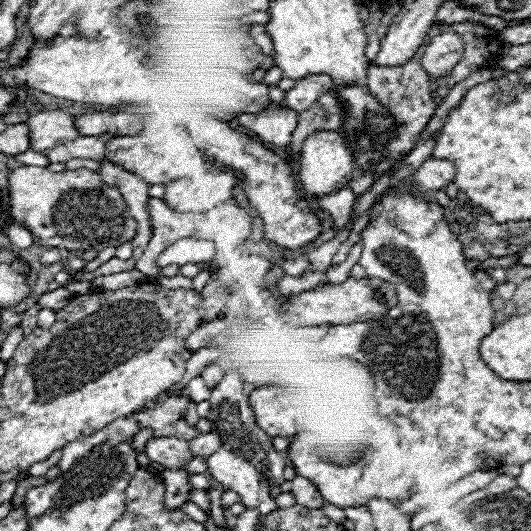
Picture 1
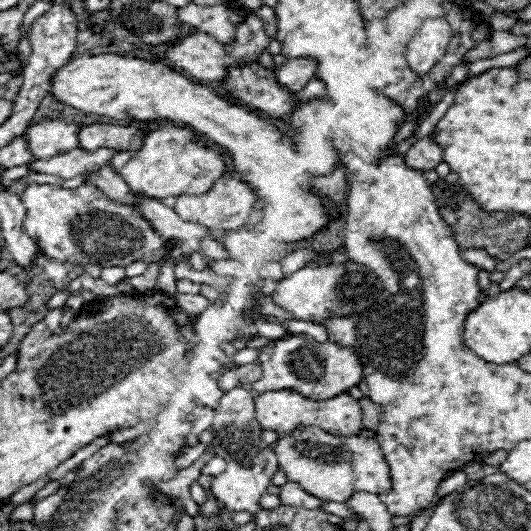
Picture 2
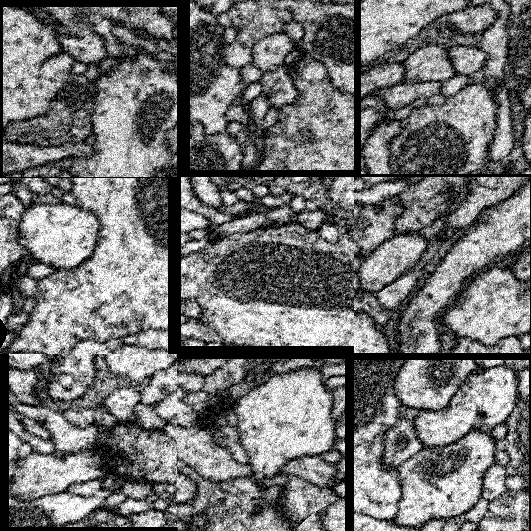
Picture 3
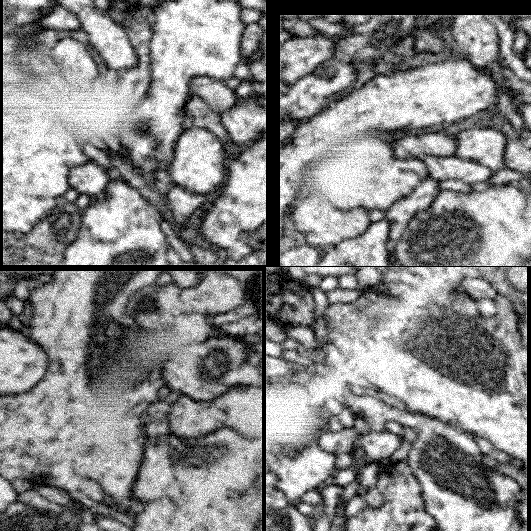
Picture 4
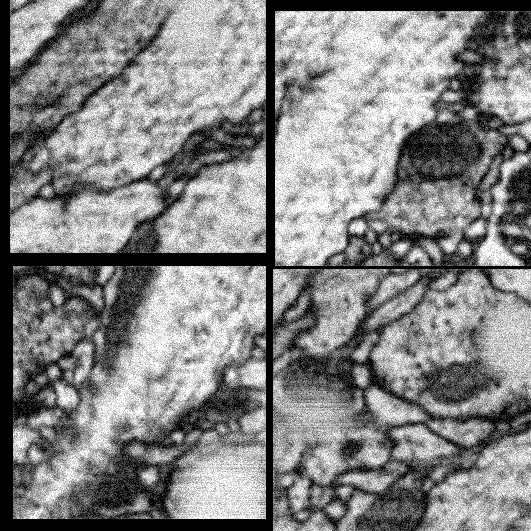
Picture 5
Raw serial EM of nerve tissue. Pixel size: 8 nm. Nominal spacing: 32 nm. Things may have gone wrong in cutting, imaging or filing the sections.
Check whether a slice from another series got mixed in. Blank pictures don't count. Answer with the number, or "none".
5

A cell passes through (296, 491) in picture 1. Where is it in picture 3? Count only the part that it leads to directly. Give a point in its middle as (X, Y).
(494, 478)

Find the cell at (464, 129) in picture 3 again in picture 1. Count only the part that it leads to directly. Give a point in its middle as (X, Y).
(72, 210)

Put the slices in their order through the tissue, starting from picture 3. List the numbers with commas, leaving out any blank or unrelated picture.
3, 1, 4, 2

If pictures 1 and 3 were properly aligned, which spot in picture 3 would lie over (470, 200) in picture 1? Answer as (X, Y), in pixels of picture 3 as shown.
(65, 81)

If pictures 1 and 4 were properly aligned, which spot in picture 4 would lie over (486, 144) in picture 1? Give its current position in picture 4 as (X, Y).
(35, 153)

